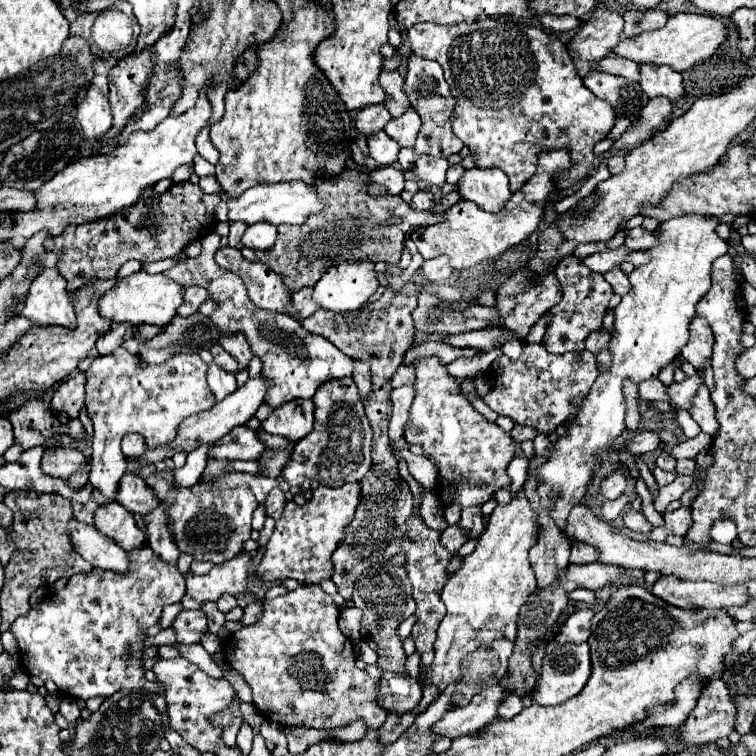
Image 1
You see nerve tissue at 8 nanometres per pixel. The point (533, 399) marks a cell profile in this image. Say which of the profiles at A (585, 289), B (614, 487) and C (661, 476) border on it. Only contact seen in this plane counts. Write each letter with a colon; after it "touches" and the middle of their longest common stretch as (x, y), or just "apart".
A: touches (559, 354)
B: apart
C: apart

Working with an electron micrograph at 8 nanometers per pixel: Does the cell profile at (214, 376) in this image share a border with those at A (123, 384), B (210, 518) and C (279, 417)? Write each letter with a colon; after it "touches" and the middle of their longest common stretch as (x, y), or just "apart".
A: touches (208, 384)
B: apart
C: apart

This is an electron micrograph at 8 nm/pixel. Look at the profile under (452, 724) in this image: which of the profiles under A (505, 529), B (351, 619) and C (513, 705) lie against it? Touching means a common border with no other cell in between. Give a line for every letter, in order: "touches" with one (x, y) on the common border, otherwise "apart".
A: touches (478, 693)
B: apart
C: touches (500, 705)

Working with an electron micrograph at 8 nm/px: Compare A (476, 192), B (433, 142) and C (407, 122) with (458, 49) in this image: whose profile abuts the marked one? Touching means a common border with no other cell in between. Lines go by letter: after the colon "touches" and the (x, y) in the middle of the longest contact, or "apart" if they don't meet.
A: touches (500, 170)
B: touches (449, 91)
C: apart

